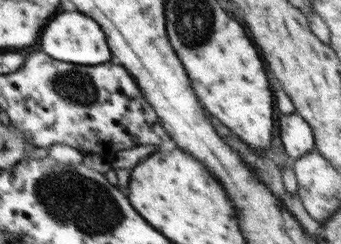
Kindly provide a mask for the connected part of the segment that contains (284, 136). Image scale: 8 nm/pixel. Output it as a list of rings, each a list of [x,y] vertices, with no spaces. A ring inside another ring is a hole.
[[[297,113],[281,114],[279,131],[281,132],[279,137],[290,161],[299,159],[302,155],[313,151],[314,134],[311,126]]]

